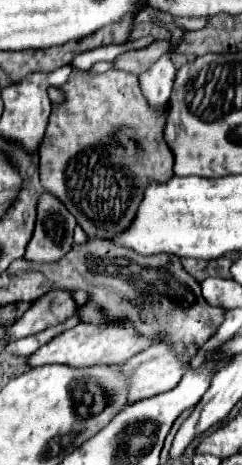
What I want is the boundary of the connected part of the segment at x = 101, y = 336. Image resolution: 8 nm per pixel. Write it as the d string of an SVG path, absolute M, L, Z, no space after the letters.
M77 324L71 330L65 330L63 334L49 340L45 346L41 346L37 352L33 352L27 358L29 368L43 366L43 364L67 364L73 368L85 368L85 366L121 366L127 362L127 358L135 356L137 352L149 348L151 342L145 338L139 338L131 324L103 324L103 326L91 326L91 324Z

